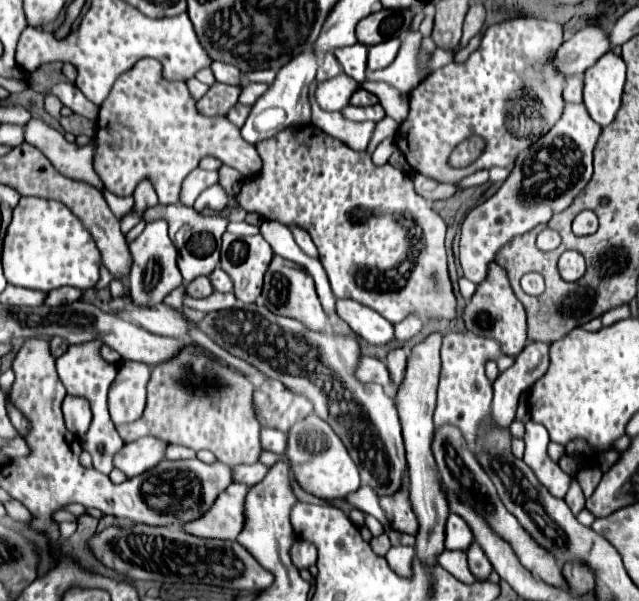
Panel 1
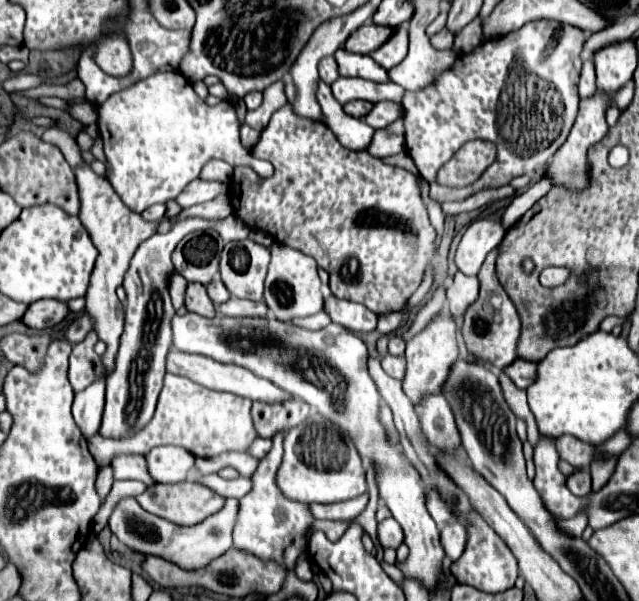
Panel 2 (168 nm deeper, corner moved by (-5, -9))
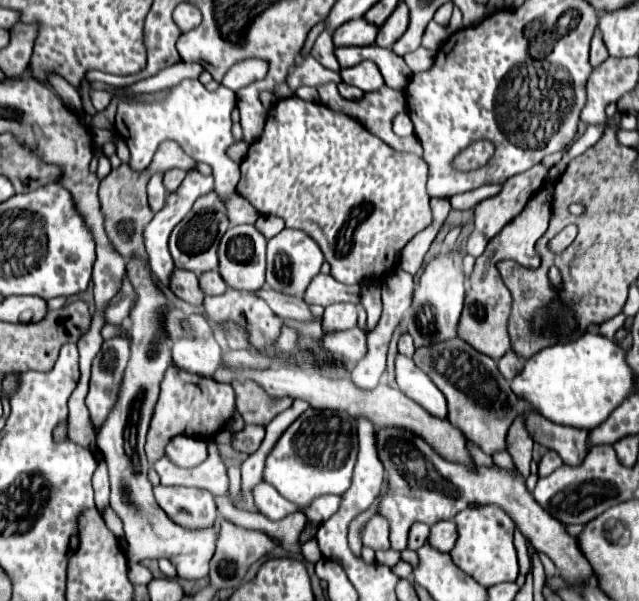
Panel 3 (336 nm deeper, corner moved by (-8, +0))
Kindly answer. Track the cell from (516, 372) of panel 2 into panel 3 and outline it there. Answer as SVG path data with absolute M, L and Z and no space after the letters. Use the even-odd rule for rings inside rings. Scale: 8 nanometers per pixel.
M506 352L506 356L502 356L498 360L498 370L502 372L502 376L506 376L506 380L512 380L522 368L524 368L524 364L514 352Z

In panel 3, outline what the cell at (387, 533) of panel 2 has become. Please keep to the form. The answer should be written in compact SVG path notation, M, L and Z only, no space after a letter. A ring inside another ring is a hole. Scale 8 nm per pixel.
M372 516L362 528L362 544L372 550L388 550L388 522L382 516Z

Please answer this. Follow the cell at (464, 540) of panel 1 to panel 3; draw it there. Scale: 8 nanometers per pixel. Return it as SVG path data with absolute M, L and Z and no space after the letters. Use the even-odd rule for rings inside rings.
M446 520L446 522L438 522L430 528L430 534L428 534L428 544L432 548L438 548L440 552L450 552L450 548L454 546L458 538L458 532L456 532L456 524L452 520Z

